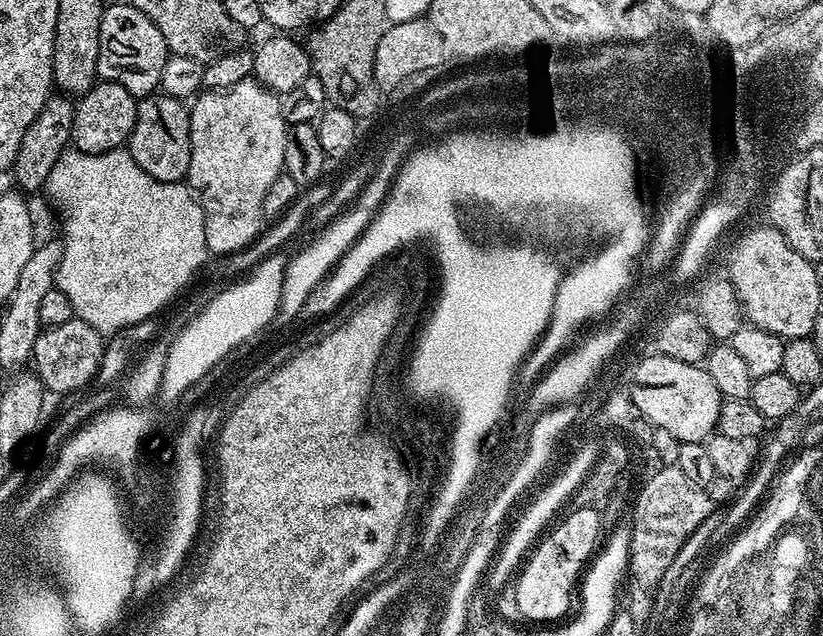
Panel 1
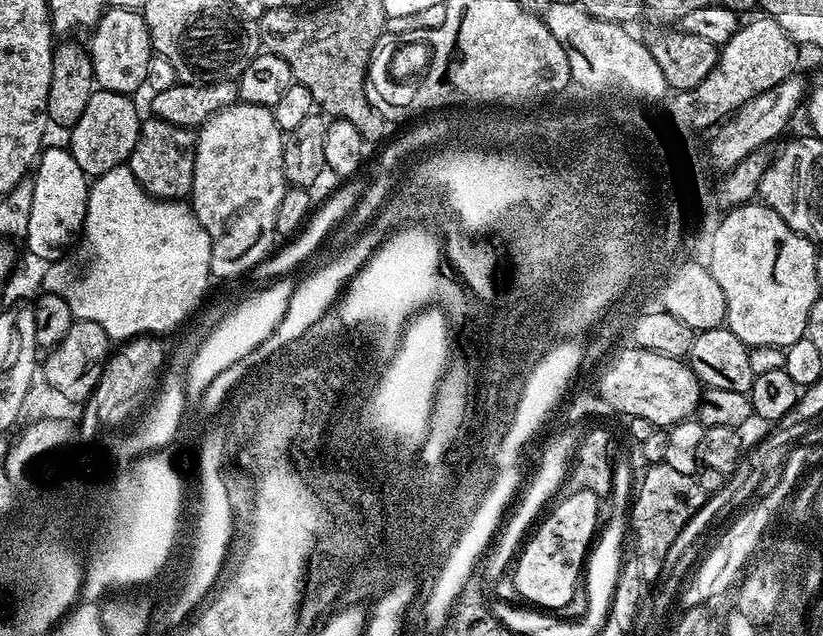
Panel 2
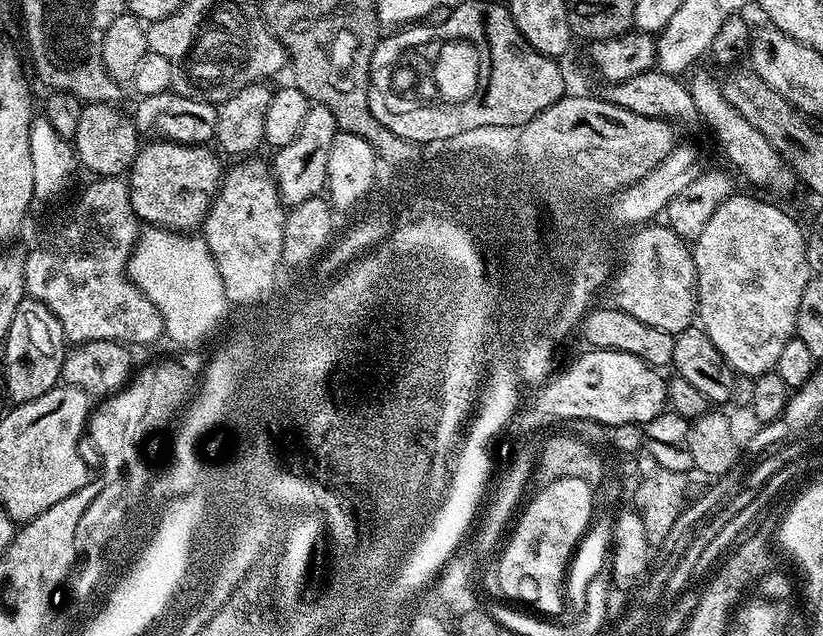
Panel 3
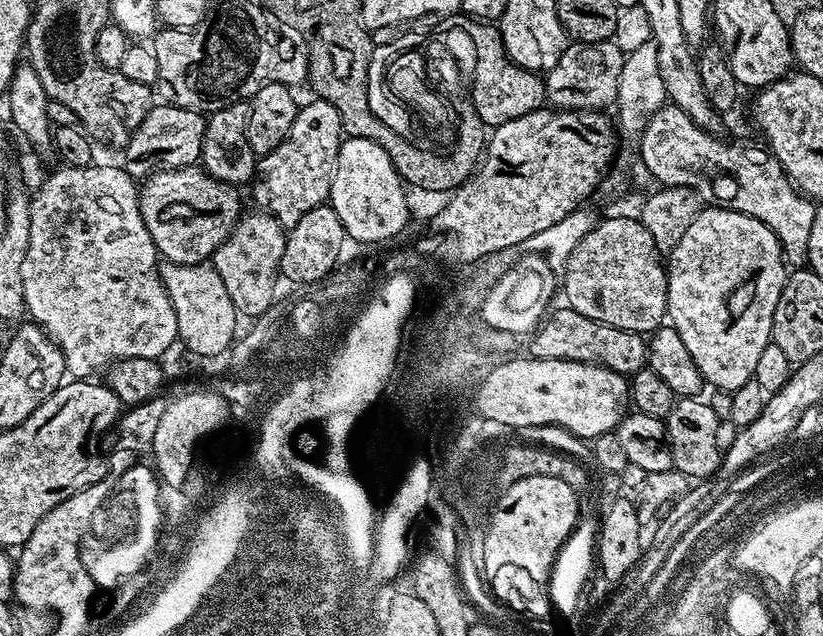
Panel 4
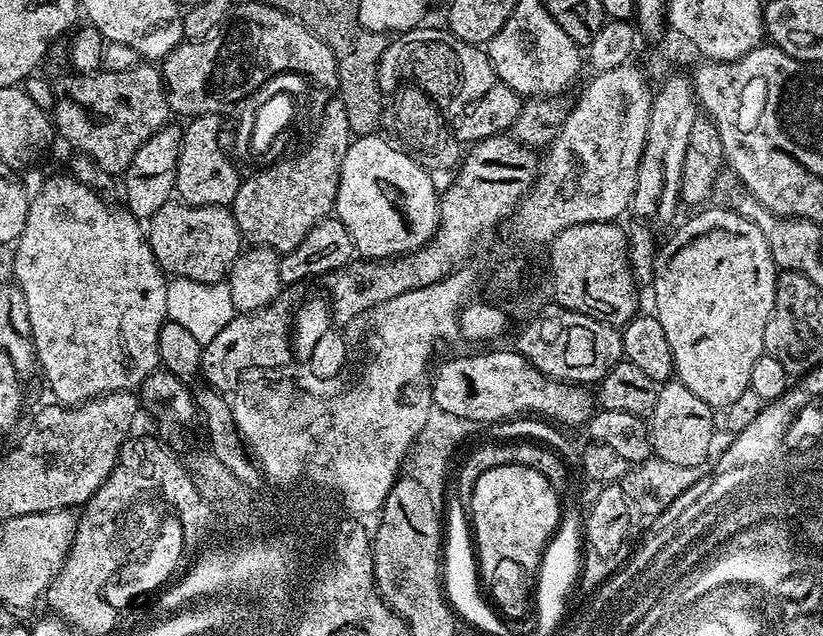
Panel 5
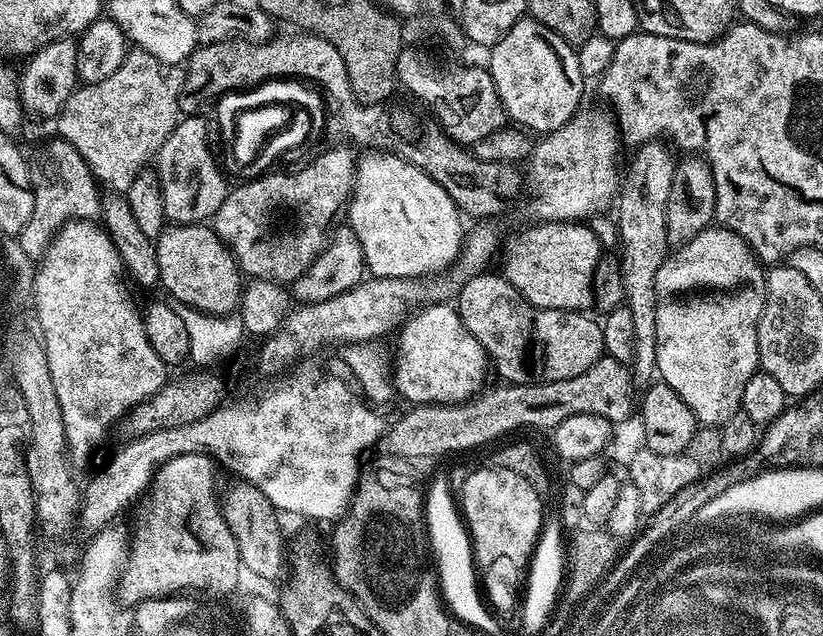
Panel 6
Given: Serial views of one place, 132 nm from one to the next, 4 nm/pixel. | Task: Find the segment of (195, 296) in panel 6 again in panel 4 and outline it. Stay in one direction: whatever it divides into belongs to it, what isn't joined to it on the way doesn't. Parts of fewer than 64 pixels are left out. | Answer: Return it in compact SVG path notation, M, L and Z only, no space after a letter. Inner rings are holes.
M203 167L162 168L143 177L139 185L140 213L157 253L172 264L211 261L242 215L241 189L209 176Z

